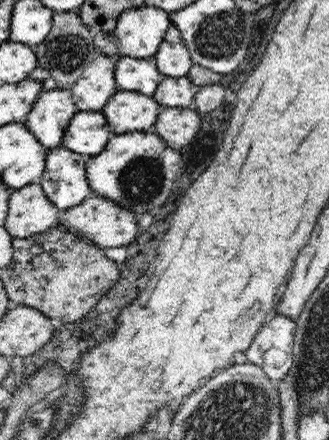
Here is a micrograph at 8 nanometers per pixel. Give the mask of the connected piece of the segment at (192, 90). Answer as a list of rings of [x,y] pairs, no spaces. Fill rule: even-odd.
[[[188,76],[166,77],[158,84],[158,89],[152,98],[162,108],[186,108],[193,106],[196,94],[197,88],[195,88],[195,85],[192,84]]]

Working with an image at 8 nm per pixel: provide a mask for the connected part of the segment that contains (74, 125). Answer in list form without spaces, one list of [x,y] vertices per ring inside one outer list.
[[[79,111],[66,129],[62,147],[81,155],[97,155],[106,149],[114,136],[108,128],[106,116],[100,111]]]

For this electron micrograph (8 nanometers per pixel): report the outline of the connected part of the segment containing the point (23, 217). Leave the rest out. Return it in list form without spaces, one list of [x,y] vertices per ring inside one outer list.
[[[40,182],[10,191],[8,211],[4,227],[12,238],[23,239],[48,231],[62,212],[48,199]]]

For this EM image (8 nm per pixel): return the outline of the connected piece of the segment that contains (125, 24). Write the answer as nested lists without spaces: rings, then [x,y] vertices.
[[[138,6],[123,10],[112,31],[121,56],[154,57],[170,26],[170,17],[158,7]]]

